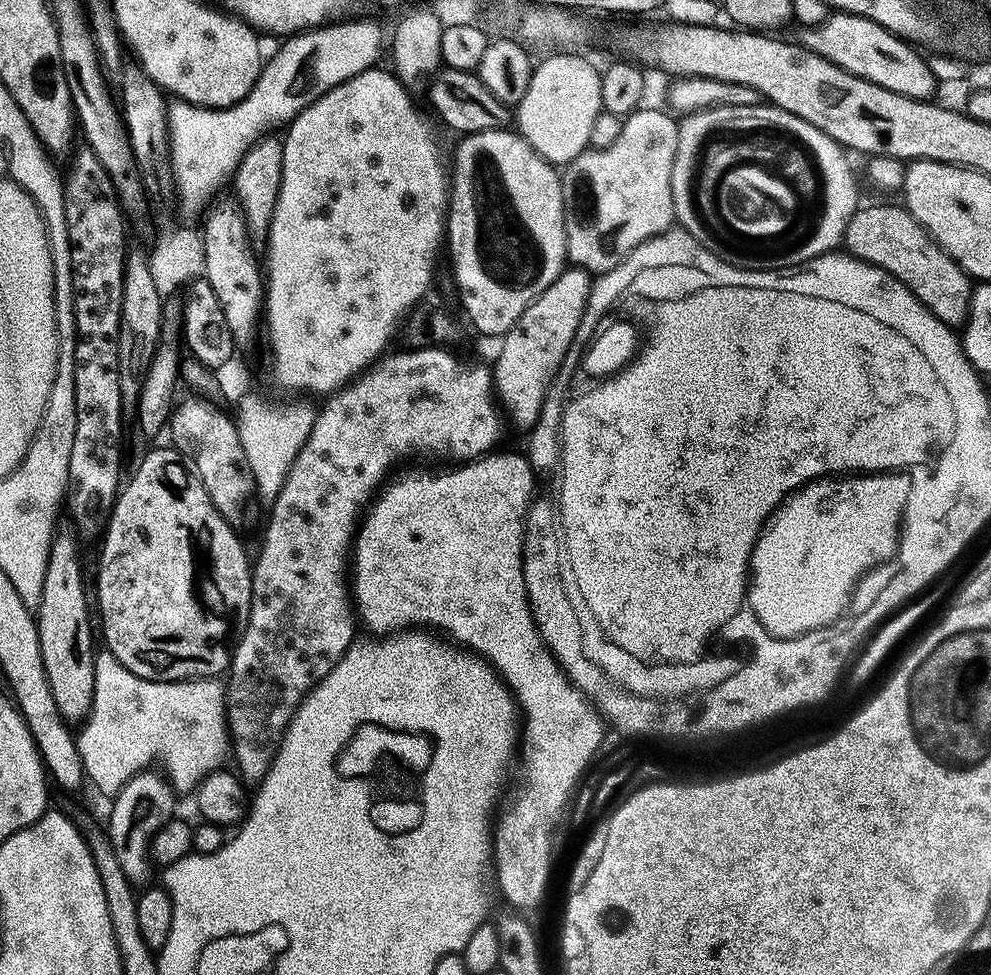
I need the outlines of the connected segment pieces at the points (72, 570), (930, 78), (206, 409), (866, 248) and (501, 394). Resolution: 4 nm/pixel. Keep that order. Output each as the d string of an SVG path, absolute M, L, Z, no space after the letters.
M69 532L61 536L59 533L52 541L46 578L42 582L42 598L35 609L34 619L39 632L43 668L54 702L60 716L74 724L76 720L83 721L92 707L96 646L92 644L92 630L88 622L84 576L80 573L80 552L76 549L77 537Z
M833 11L822 23L801 27L799 31L798 40L804 47L858 78L915 100L931 101L935 97L932 95L936 92L938 81L931 63L923 60L909 41L887 32L870 18Z
M191 394L185 397L173 407L170 417L171 447L190 461L191 471L202 482L206 494L210 494L210 502L218 514L222 514L233 528L243 530L252 520L252 496L254 500L257 491L235 419L215 408L216 404L211 399Z
M868 204L857 207L846 226L842 241L848 255L886 270L902 282L938 318L949 326L963 325L968 319L973 281L957 266L954 258L941 250L932 235L915 220L908 209L896 204Z
M565 267L559 278L521 314L516 325L505 332L499 341L500 353L496 356L496 364L491 365L492 386L503 415L507 419L508 416L512 419L514 427L530 430L538 422L538 414L542 410L542 402L546 398L548 385L562 366L562 360L574 340L574 332L584 324L583 312L587 309L587 300L590 298L593 281L593 277L583 268Z

